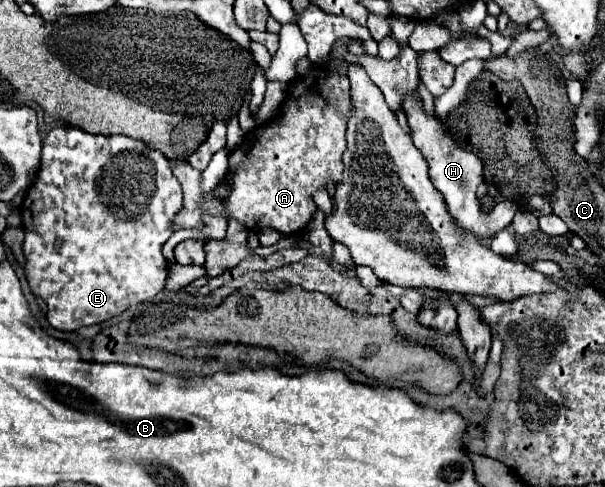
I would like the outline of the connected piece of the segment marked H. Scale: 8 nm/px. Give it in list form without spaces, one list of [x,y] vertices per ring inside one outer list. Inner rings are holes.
[[[405,94],[403,98],[403,110],[407,116],[407,124],[411,128],[411,138],[415,146],[421,150],[429,164],[429,176],[433,186],[443,194],[447,210],[457,218],[457,226],[465,226],[465,230],[473,230],[477,238],[489,238],[495,232],[501,232],[507,228],[517,212],[517,204],[499,204],[491,214],[481,212],[479,200],[475,196],[477,186],[483,182],[483,162],[469,150],[461,146],[459,136],[453,130],[447,130],[447,126],[437,118],[429,116],[425,112],[423,100],[417,94]]]

